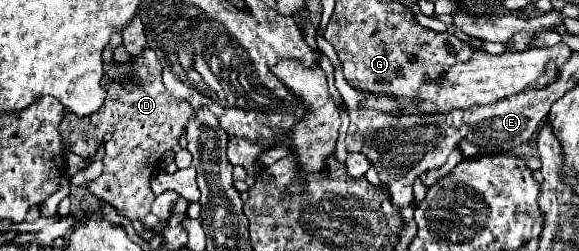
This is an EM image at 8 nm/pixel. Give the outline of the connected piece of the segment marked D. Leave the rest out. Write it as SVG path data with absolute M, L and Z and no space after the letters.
M151 48L131 58L129 64L103 62L103 80L107 93L103 106L87 118L63 118L59 134L67 148L81 158L93 158L99 148L105 148L105 158L101 160L103 172L87 184L87 190L125 218L141 220L149 214L155 200L149 182L157 170L157 162L165 152L173 150L195 110L189 102L177 100L167 92L161 82L161 64Z

